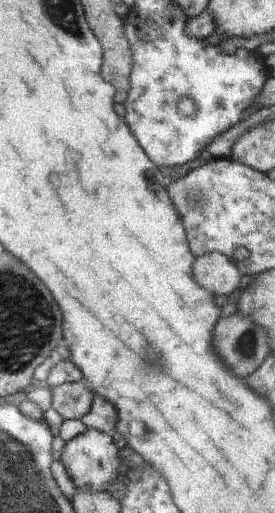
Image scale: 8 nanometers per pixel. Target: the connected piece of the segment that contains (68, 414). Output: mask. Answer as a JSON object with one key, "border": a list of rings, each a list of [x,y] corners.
{"border":[[[84,380],[62,383],[51,391],[52,408],[65,420],[80,420],[90,410],[94,398]]]}

